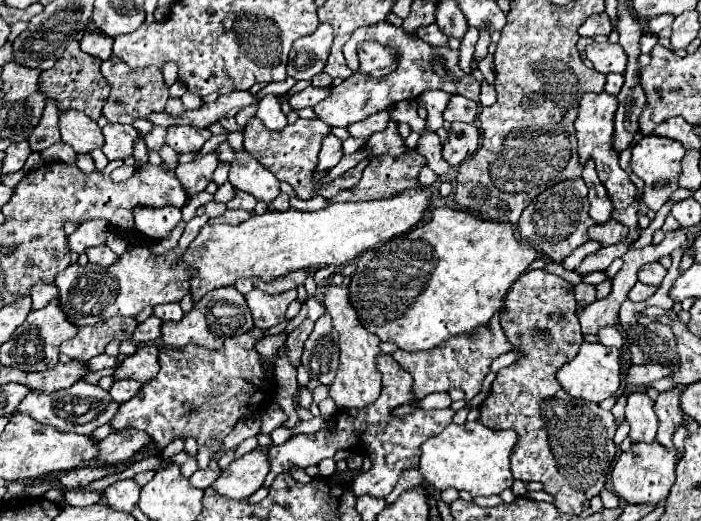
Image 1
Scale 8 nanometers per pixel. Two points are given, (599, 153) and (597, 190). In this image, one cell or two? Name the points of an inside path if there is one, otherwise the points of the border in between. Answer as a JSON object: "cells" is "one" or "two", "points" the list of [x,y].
{"cells":"two","points":[[583,165],[590,159],[592,163],[595,163],[599,180],[607,189],[614,208]]}

